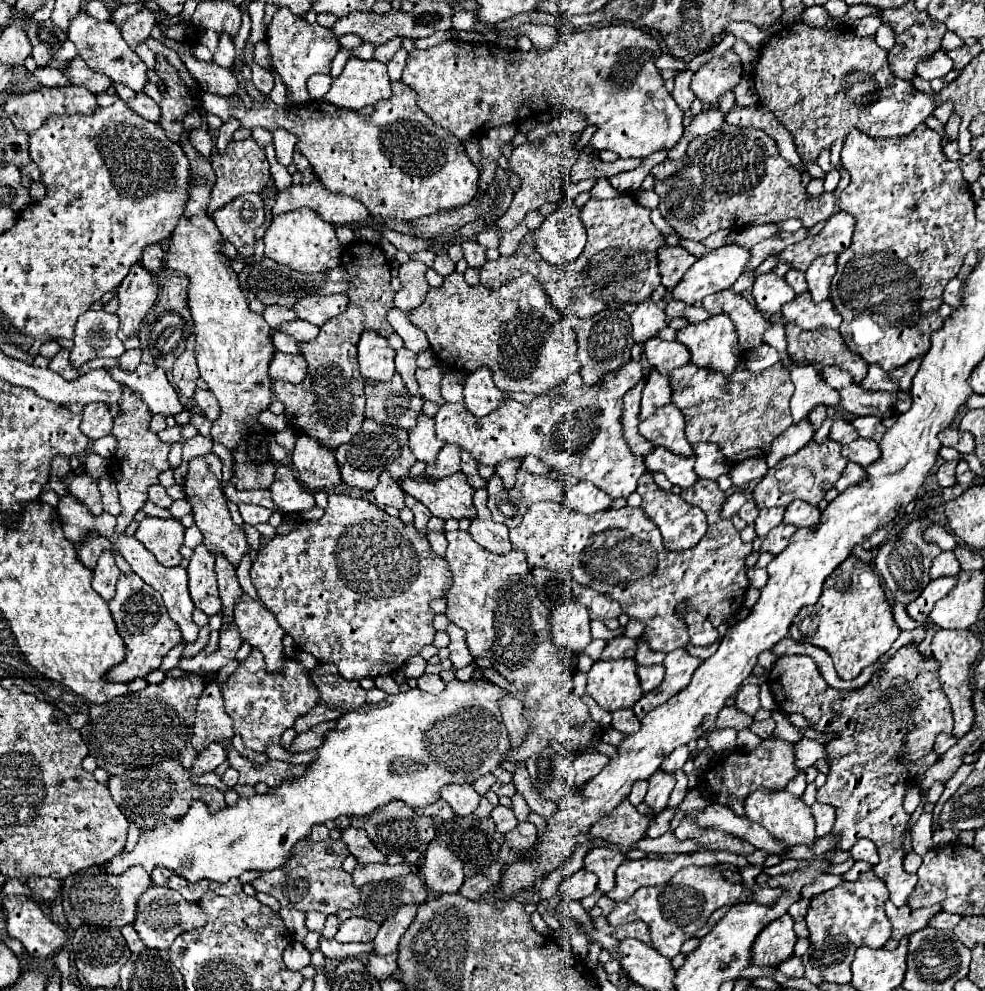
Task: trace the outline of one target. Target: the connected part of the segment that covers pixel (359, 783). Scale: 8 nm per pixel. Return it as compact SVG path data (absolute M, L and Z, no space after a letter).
M455 679L439 695L409 689L407 693L387 695L375 705L365 703L337 719L337 729L327 733L325 743L317 749L317 759L307 765L303 777L285 781L279 789L271 789L265 795L239 799L235 807L225 807L217 813L209 813L203 801L195 801L185 817L179 821L167 819L155 829L141 831L139 843L131 853L119 853L103 867L107 873L119 875L133 865L141 865L147 873L161 865L173 869L189 883L201 879L227 883L245 871L277 869L287 861L293 845L305 839L317 823L337 819L339 815L369 815L391 799L401 799L413 809L425 807L441 797L441 787L449 783L473 783L477 777L501 765L501 757L509 749L509 735L499 709L499 701L505 695L505 689L487 679L471 679L465 683Z

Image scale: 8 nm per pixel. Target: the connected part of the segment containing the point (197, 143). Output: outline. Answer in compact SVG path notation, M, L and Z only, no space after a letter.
M193 129L191 135L189 135L189 141L191 141L191 145L193 145L203 157L211 157L211 153L213 153L213 141L211 141L209 131L205 131L205 129Z

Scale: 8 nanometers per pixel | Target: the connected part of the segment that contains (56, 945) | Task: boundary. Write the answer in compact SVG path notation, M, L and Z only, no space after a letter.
M3 897L7 933L23 943L29 955L45 959L55 955L67 941L67 933L53 923L29 897Z

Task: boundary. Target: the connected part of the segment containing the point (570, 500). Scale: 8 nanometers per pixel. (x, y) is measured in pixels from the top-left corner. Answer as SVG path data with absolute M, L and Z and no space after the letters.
M577 483L575 487L567 489L563 495L563 505L571 507L579 513L595 513L605 511L611 505L611 497L601 493L593 483Z

